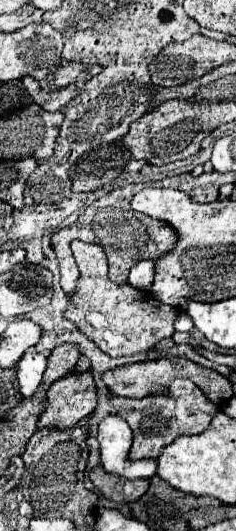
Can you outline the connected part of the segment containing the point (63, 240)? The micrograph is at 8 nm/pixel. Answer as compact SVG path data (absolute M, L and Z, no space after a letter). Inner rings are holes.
M138 184L116 188L116 190L108 192L104 198L92 202L74 224L54 232L52 248L56 250L58 260L60 260L60 274L62 274L60 286L68 296L72 296L78 286L76 284L78 274L76 274L76 266L74 266L72 250L70 250L70 242L74 238L82 238L84 242L92 242L92 244L98 244L104 248L104 252L108 256L108 264L110 264L110 280L116 284L124 284L128 280L130 268L136 266L140 260L160 258L170 248L176 246L178 234L168 224L154 222L152 218L138 218L138 214L130 208L130 202L136 192L138 192Z

